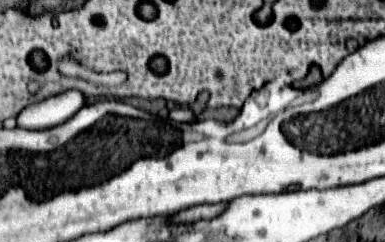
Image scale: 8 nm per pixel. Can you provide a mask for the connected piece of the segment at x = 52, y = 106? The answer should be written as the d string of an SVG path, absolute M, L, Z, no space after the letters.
M71 89L59 95L51 95L51 99L43 99L35 105L27 105L17 115L17 125L23 129L49 129L71 119L85 105L85 97Z

